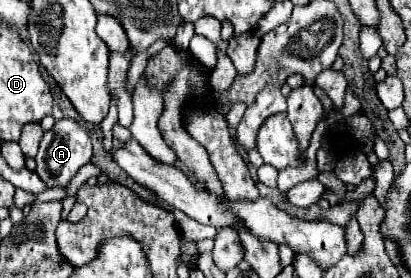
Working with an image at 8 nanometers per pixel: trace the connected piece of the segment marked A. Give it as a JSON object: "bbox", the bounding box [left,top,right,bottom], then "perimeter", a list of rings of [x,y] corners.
{"bbox":[36,118,92,186],"perimeter":[[[72,118],[58,120],[40,142],[40,150],[36,154],[36,172],[48,186],[68,186],[72,176],[92,158],[92,142],[88,132]]]}

